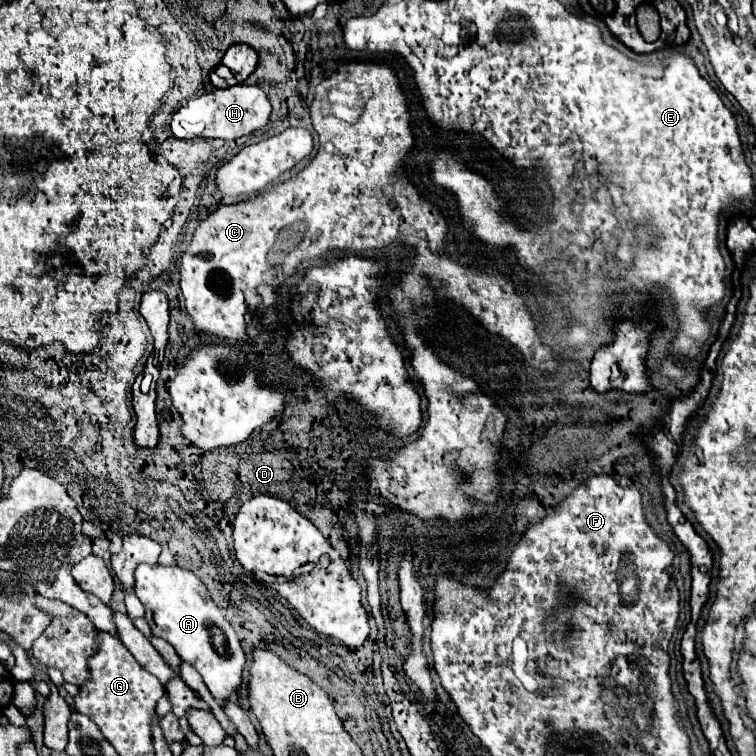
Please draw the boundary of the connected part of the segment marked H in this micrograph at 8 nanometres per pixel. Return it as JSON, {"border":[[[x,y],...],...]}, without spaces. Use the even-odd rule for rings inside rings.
{"border":[[[235,85],[227,89],[215,89],[211,93],[189,100],[172,117],[170,129],[179,139],[206,137],[209,139],[239,139],[251,135],[267,125],[271,115],[271,103],[261,87],[255,85]]]}

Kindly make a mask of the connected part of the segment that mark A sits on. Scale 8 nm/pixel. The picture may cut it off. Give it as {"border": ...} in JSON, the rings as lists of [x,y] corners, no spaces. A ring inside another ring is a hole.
{"border":[[[141,563],[135,569],[135,593],[145,605],[145,611],[151,611],[153,635],[171,643],[177,655],[189,661],[201,673],[207,689],[219,701],[219,705],[223,705],[227,699],[237,699],[241,669],[245,667],[245,653],[233,627],[213,603],[203,581],[193,571],[181,569],[179,565]]]}

